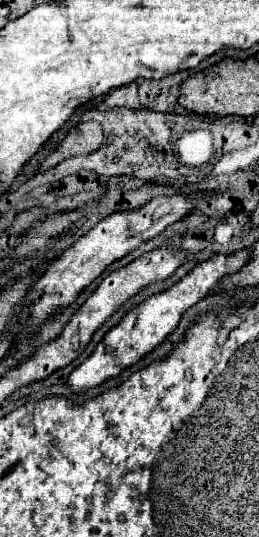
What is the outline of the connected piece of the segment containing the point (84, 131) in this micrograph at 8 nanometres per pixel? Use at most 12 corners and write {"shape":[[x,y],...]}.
{"shape":[[79,122],[41,170],[65,158],[91,154],[103,142],[99,122]]}

